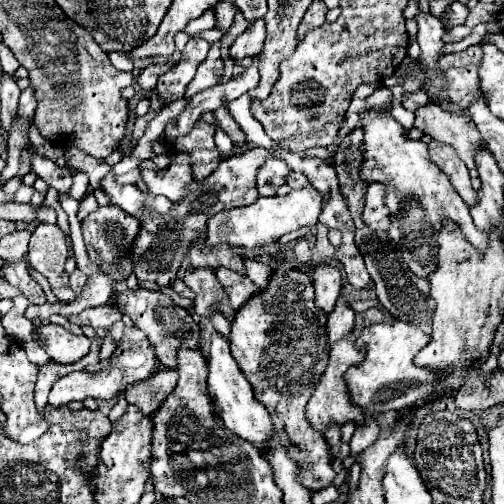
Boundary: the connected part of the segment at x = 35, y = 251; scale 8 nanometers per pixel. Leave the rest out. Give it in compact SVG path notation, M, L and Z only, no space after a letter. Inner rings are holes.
M58 224L36 226L30 238L28 258L30 266L50 282L50 288L60 302L70 304L76 300L76 292L64 282L68 248L64 242L64 232Z

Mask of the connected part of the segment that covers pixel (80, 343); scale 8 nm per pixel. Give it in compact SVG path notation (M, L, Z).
M42 324L36 328L34 342L60 364L78 362L90 350L90 340L84 334L72 334L60 324Z

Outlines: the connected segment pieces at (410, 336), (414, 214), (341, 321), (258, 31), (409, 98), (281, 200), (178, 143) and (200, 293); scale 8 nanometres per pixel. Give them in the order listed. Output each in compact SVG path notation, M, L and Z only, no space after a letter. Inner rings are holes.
M398 320L364 328L358 336L358 346L366 348L366 358L360 366L352 368L346 374L352 402L364 410L374 410L374 414L382 414L408 406L420 392L422 398L430 394L434 386L438 386L436 374L428 368L420 368L414 364L414 356L420 352L422 346L428 344L428 340L428 334L424 334L418 326Z
M366 108L360 114L360 120L364 130L360 178L366 184L370 182L384 184L386 188L384 204L392 216L388 236L394 244L398 244L398 250L402 252L402 258L408 264L408 268L422 278L426 278L428 272L432 272L432 268L436 266L438 250L436 232L442 226L444 214L464 230L468 242L484 250L488 244L488 234L476 228L468 212L468 206L452 188L448 176L444 176L444 172L440 172L440 168L436 168L436 164L428 160L428 146L422 140L408 138L404 126L396 122L390 112Z
M340 296L334 310L328 314L328 338L330 344L340 340L340 336L346 336L354 328L354 310L350 308L346 296Z
M254 20L250 28L240 34L230 46L232 60L244 60L250 56L258 56L264 46L264 20Z
M420 87L414 92L404 93L404 98L402 100L402 105L409 111L414 112L416 108L426 105L430 101L426 90Z
M312 184L300 190L292 190L286 196L270 196L270 198L258 198L254 204L236 208L236 210L224 210L208 218L208 244L222 244L228 242L230 246L242 246L242 248L256 248L270 244L278 240L280 236L298 230L302 226L312 226L318 222L318 214L324 208L324 202L330 198L330 192L320 192Z
M198 122L198 124L194 124L190 134L178 136L178 138L166 142L172 150L184 152L190 156L194 180L206 180L222 162L222 158L216 150L216 144L214 144L214 132L216 132L214 124Z
M188 266L186 268L186 278L182 278L182 280L196 294L196 298L194 298L194 312L198 316L208 316L212 304L220 300L220 308L218 310L228 320L232 320L232 308L230 308L228 298L224 294L220 282L216 280L212 268L194 268L194 266Z

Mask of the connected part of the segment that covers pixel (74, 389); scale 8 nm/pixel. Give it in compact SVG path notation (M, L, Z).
M136 326L134 328L124 328L124 336L122 340L118 342L118 348L114 352L114 358L112 358L112 364L110 368L104 368L100 372L72 372L64 378L60 378L52 390L50 390L50 400L48 404L58 408L58 406L64 406L72 400L86 400L86 398L112 398L116 396L120 390L124 390L128 384L132 382L140 382L144 378L148 378L148 374L152 374L156 370L158 362L156 362L156 356L152 352L152 346L148 342L148 338L144 336L144 332L140 332Z

